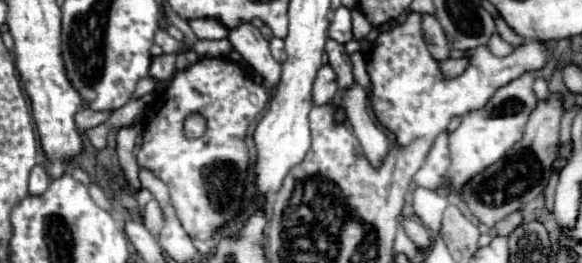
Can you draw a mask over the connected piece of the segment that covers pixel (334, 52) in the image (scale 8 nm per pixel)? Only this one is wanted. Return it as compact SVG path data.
M328 39L326 51L328 51L328 57L330 57L330 65L332 65L334 71L336 71L338 87L340 87L342 91L348 89L348 87L352 87L356 81L354 81L354 73L352 73L352 61L350 61L350 55L346 53L344 45Z

